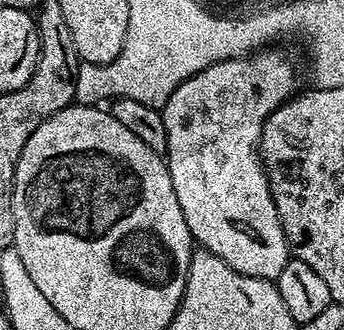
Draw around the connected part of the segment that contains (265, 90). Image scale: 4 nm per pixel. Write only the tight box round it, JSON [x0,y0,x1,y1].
[161,48,297,280]

